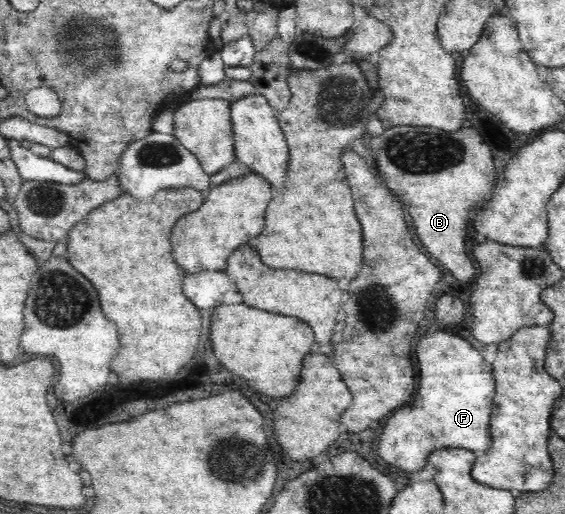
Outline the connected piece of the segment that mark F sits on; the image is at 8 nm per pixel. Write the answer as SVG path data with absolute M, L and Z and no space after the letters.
M434 332L424 336L416 344L416 356L420 366L420 388L414 400L408 402L410 410L396 410L392 418L386 422L384 432L380 436L380 456L388 465L402 468L406 472L418 472L425 469L432 450L466 448L474 454L482 454L490 450L490 410L494 398L494 374L492 364L482 358L482 354L464 338L450 332Z

